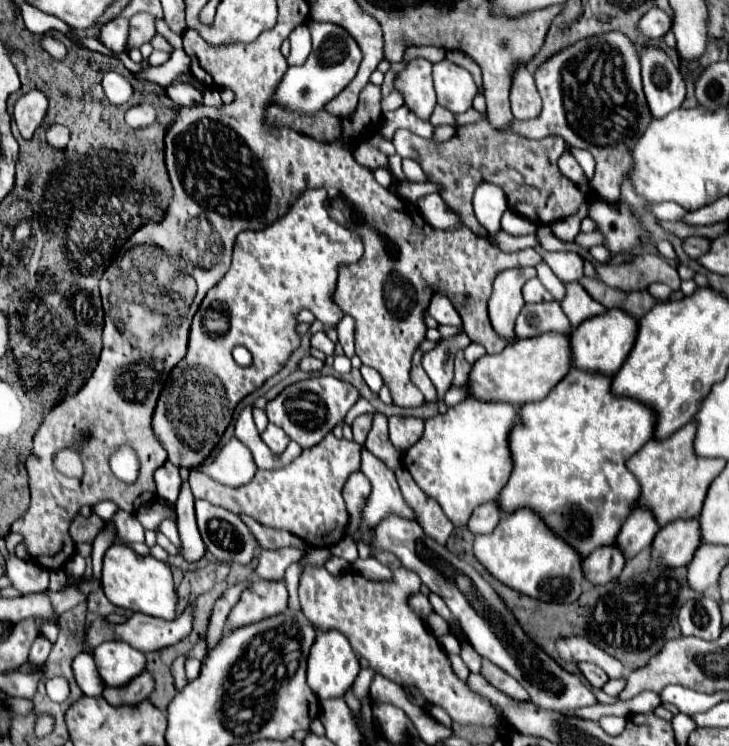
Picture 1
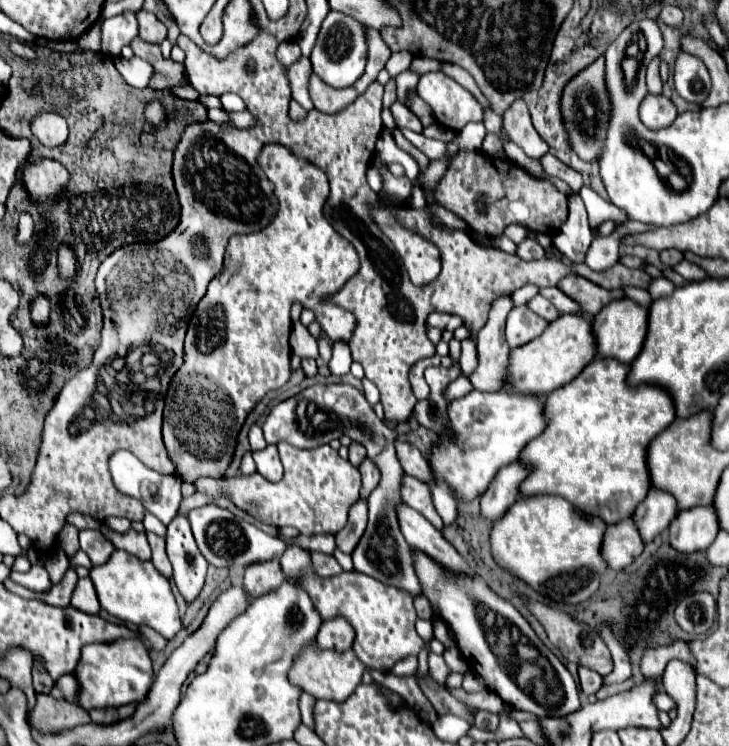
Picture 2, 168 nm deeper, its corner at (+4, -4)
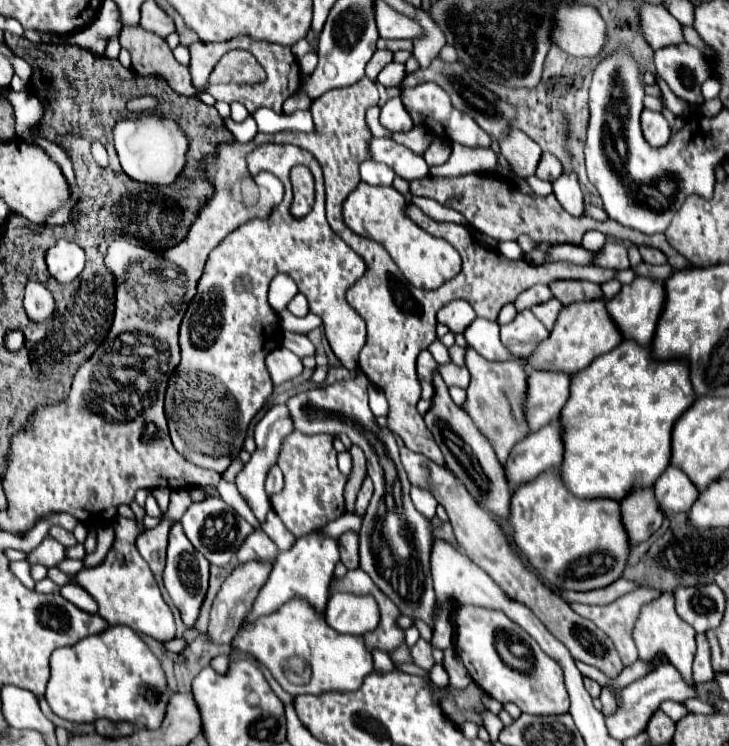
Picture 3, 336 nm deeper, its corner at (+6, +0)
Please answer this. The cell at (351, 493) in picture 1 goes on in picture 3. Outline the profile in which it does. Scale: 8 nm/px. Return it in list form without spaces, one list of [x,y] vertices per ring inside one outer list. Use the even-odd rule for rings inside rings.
[[[348,532],[344,536],[340,536],[340,556],[342,556],[342,564],[348,570],[358,568],[358,536]]]

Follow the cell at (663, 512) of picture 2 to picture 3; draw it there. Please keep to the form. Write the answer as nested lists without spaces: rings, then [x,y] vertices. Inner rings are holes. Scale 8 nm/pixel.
[[[668,466],[656,480],[654,494],[664,512],[688,512],[700,492],[680,468]]]

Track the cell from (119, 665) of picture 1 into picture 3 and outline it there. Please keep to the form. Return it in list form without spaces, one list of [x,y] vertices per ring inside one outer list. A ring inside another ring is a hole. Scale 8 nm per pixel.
[[[108,626],[104,632],[88,636],[76,646],[66,646],[54,650],[50,656],[50,678],[46,686],[46,700],[52,712],[68,722],[96,722],[98,718],[108,718],[112,722],[130,722],[136,730],[148,728],[156,730],[166,714],[172,690],[168,688],[166,674],[160,660],[150,652],[142,638],[130,626]]]

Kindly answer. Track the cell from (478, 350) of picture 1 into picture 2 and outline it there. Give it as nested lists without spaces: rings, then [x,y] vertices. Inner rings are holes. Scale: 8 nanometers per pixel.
[[[462,340],[462,354],[460,354],[460,368],[462,374],[470,376],[478,366],[478,352],[476,352],[476,344],[470,340]]]

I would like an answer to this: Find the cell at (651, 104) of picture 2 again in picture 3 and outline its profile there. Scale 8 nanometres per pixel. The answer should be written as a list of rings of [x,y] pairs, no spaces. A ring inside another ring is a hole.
[[[644,110],[642,116],[640,116],[640,124],[642,124],[644,140],[652,148],[662,148],[662,146],[668,144],[668,140],[670,140],[670,126],[668,126],[666,118],[660,112]]]

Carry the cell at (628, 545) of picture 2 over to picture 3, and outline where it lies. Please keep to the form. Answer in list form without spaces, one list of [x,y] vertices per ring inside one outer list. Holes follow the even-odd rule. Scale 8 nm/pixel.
[[[652,488],[632,490],[620,504],[624,526],[628,530],[632,546],[648,540],[666,518]]]

